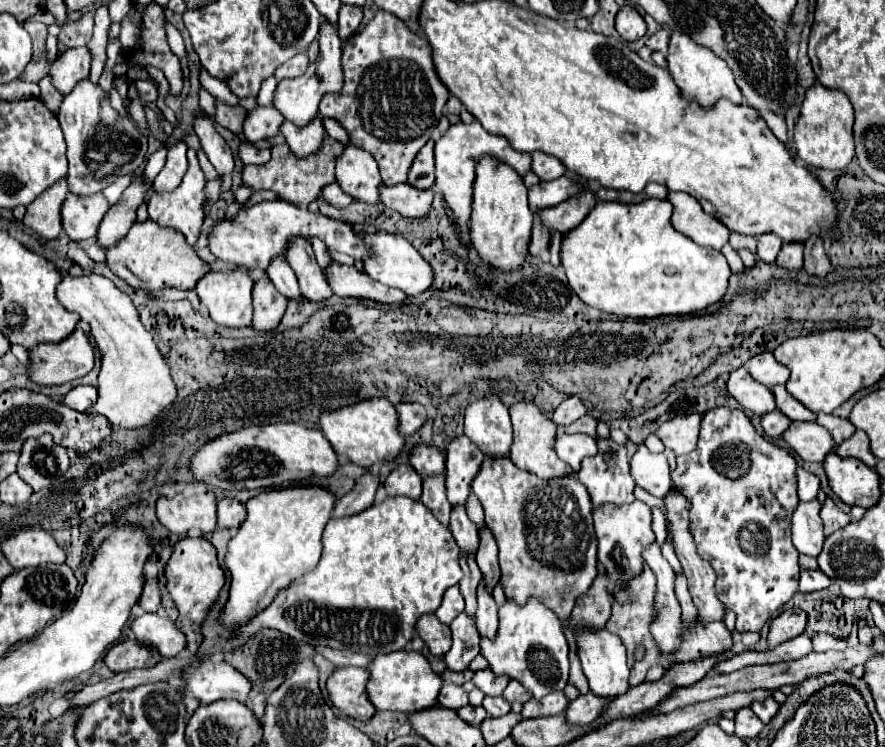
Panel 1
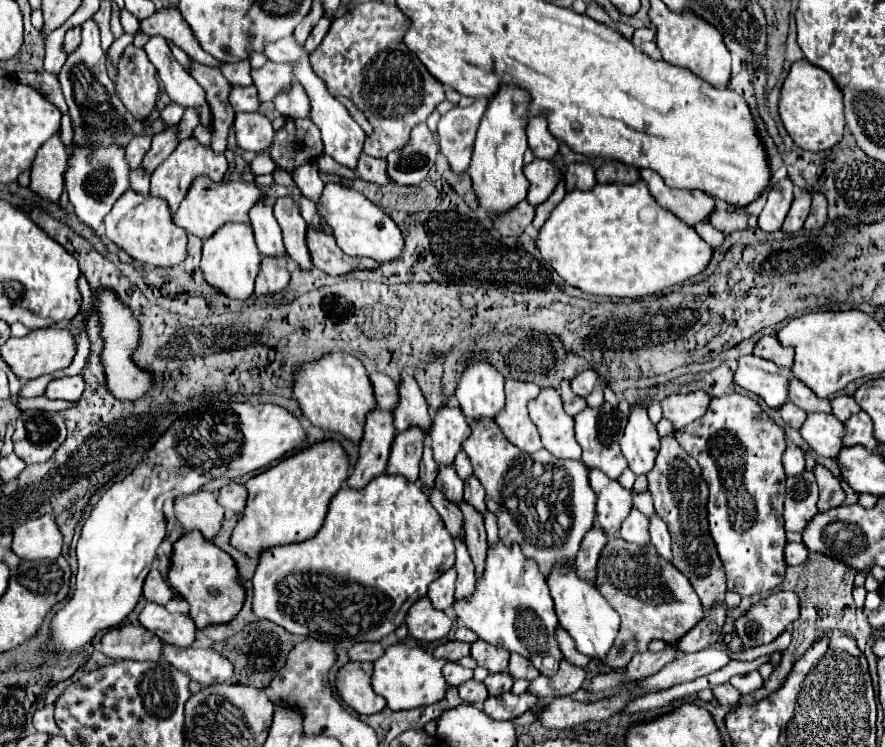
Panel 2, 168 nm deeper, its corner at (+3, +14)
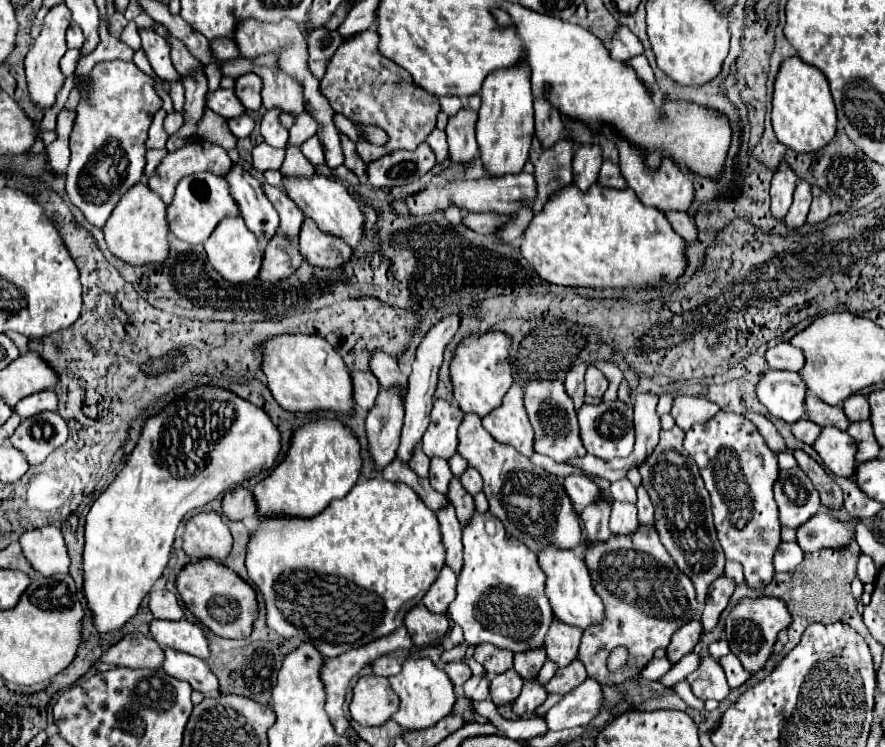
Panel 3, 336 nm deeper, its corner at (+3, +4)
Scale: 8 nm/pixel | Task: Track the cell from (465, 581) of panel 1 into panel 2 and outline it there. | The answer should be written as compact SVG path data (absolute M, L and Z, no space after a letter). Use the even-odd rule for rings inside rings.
M422 486L422 492L428 496L430 504L438 510L438 514L440 514L444 526L448 528L448 532L450 532L452 536L464 534L464 532L462 532L462 512L456 508L456 504L450 502L438 488L424 488L424 486Z

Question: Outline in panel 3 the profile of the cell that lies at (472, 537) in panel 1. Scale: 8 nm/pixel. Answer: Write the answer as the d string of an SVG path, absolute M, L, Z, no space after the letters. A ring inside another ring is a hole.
M434 458L430 464L430 484L434 486L434 490L448 494L448 486L450 486L452 478L454 478L454 474L450 472L448 462L442 458Z

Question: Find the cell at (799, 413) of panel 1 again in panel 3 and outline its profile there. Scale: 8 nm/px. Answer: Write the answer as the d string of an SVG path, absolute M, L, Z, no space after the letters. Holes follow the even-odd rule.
M806 392L806 418L816 422L818 426L834 426L840 430L848 428L848 420L842 406L828 406L808 392Z

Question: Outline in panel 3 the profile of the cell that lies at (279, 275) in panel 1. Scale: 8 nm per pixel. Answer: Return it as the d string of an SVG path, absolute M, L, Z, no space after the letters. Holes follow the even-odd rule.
M234 164L226 176L226 182L230 184L230 192L234 200L240 206L242 220L246 222L248 230L254 232L254 236L260 242L260 250L278 234L278 212L266 198L262 184L244 172L238 164Z

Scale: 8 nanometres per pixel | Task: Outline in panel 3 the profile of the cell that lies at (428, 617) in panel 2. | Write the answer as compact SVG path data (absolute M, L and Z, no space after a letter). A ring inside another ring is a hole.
M424 604L414 606L406 618L404 626L414 642L414 646L430 646L436 644L450 628L448 618L444 614L432 614Z

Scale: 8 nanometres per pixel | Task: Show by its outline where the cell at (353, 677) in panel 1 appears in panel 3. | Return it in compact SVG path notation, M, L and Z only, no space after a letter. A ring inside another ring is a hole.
M362 676L352 692L350 714L352 720L362 726L380 726L398 708L398 696L390 690L388 680L382 676Z

